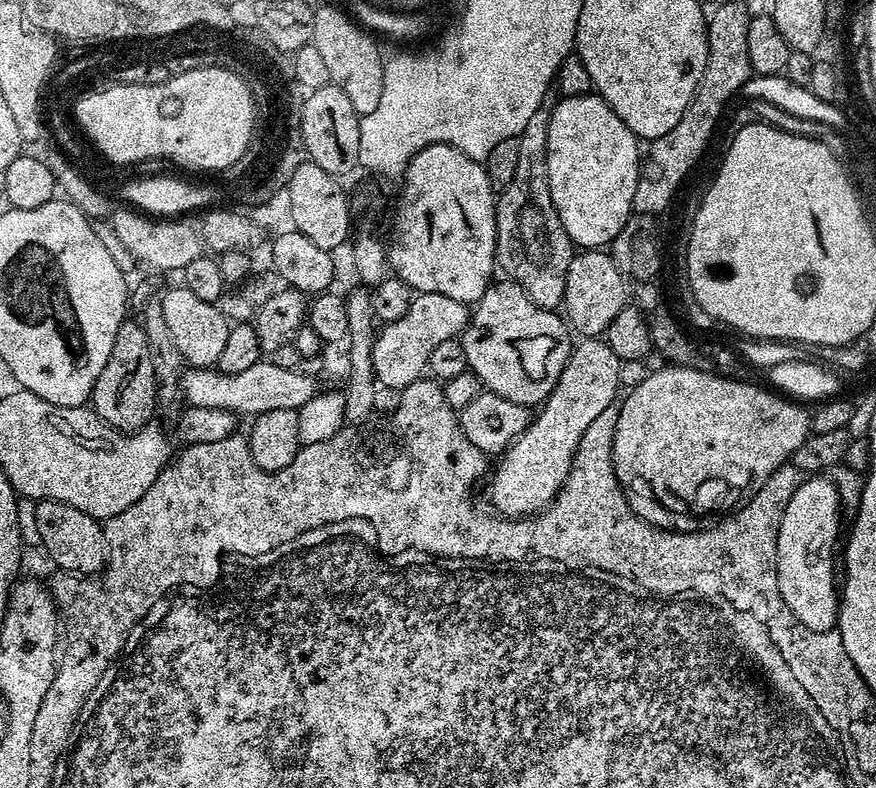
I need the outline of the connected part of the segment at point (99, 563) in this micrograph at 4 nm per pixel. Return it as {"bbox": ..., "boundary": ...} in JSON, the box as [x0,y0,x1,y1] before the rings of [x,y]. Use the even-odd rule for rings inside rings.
{"bbox":[35,500,108,578],"boundary":[[[38,500],[35,506],[39,547],[48,551],[49,558],[56,563],[55,567],[59,571],[79,574],[85,578],[95,577],[105,567],[108,559],[108,543],[101,521],[90,514],[82,514],[82,510],[74,510],[74,506],[66,502]]]}

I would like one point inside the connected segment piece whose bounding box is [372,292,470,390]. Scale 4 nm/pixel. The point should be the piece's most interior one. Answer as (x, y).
(402, 348)

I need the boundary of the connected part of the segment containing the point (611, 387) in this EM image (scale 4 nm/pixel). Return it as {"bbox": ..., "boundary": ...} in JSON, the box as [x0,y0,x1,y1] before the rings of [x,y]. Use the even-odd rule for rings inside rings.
{"bbox":[488,338,622,518],"boundary":[[[584,338],[573,347],[570,358],[566,362],[566,370],[558,378],[554,390],[549,394],[546,401],[547,407],[552,407],[552,412],[535,413],[534,419],[529,423],[528,429],[514,441],[508,451],[499,457],[500,465],[491,473],[488,484],[488,496],[497,513],[505,518],[527,518],[537,510],[551,504],[552,499],[564,485],[564,479],[572,469],[572,459],[578,450],[578,442],[590,422],[602,414],[602,410],[613,407],[616,391],[620,388],[620,368],[622,362],[610,350],[607,339]]]}

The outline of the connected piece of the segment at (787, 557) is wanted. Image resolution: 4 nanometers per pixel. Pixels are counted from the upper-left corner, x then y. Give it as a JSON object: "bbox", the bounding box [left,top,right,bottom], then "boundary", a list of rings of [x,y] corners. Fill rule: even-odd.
{"bbox":[776,477,840,632],"boundary":[[[807,477],[794,492],[779,524],[776,551],[779,593],[791,613],[815,632],[833,631],[839,621],[838,576],[831,557],[840,530],[840,496],[839,487],[828,478]]]}

